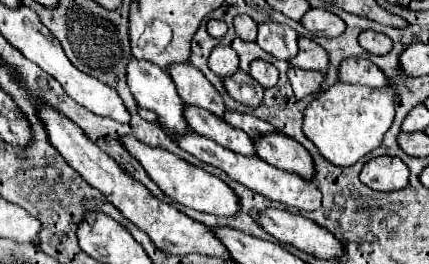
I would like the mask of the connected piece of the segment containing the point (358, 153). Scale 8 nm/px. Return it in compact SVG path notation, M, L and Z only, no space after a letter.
M335 83L317 99L313 99L311 105L305 109L303 131L317 145L319 153L325 159L329 159L333 165L347 167L381 145L383 135L391 127L395 117L393 101L395 93L391 89L391 83L383 89Z

